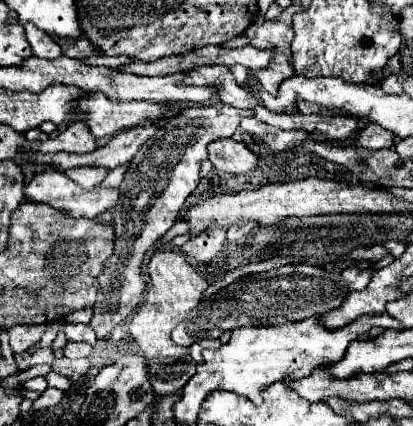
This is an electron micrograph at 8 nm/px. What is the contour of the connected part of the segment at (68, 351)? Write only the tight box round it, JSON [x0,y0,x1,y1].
[63,343,91,359]

